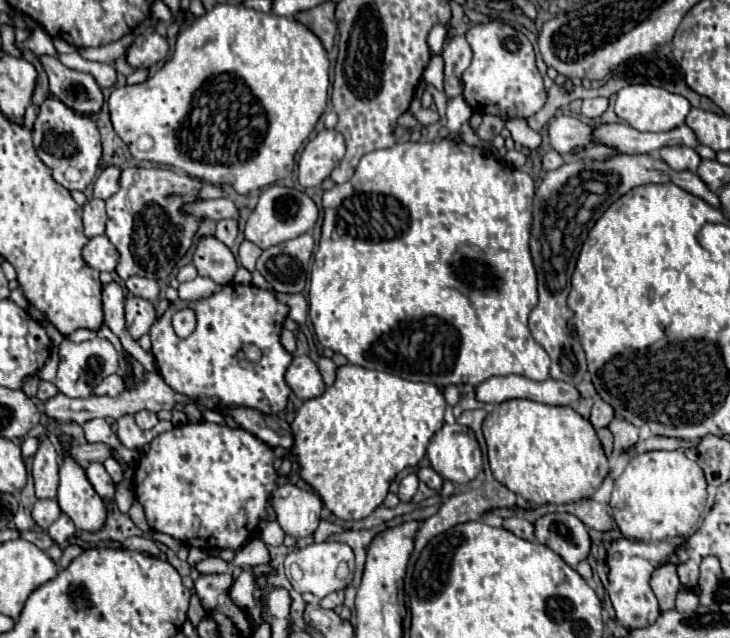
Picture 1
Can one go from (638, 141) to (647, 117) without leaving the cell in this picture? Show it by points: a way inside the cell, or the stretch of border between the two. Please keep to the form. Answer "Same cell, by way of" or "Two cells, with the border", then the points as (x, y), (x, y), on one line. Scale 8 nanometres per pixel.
Two cells, with the border (619, 120), (628, 123), (639, 131), (653, 133), (671, 131), (671, 129), (685, 124)

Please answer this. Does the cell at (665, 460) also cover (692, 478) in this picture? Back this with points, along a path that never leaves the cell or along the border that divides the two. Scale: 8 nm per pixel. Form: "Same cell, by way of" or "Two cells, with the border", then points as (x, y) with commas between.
Same cell, by way of (667, 472)

